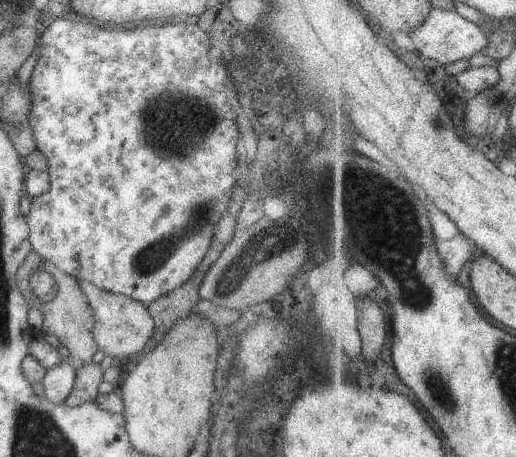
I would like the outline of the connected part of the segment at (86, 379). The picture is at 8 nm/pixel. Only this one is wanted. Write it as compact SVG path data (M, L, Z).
M90 363L75 369L74 386L64 404L73 408L87 402L94 402L99 395L98 387L102 381L100 364Z

